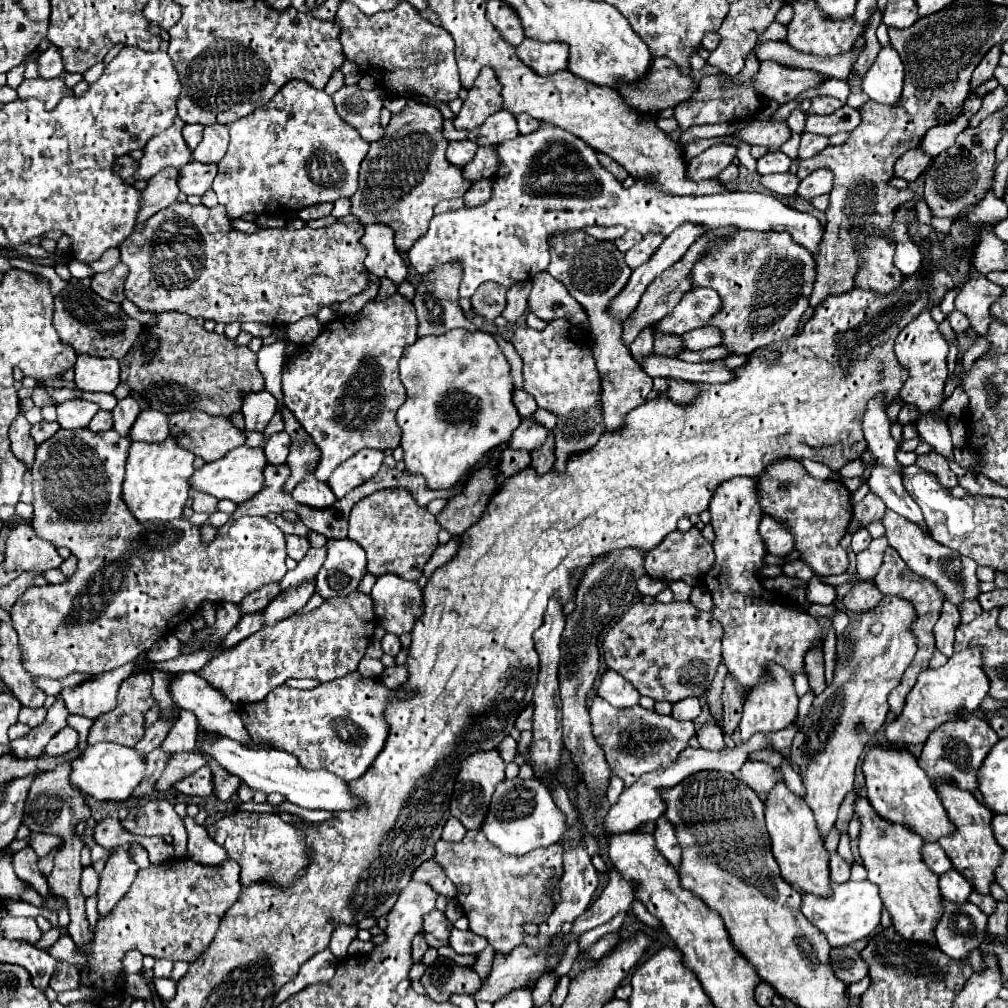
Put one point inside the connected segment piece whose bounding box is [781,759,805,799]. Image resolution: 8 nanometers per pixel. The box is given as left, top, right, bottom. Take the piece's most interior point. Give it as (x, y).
(793, 780)

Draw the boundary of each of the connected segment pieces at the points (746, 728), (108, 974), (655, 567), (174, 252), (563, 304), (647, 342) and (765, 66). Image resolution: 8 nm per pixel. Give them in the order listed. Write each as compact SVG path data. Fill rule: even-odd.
M767 667L767 679L763 679L749 695L743 707L743 717L739 723L739 731L741 731L741 741L747 741L751 735L755 733L773 733L773 731L781 731L789 725L795 723L797 719L797 703L799 697L795 693L793 687L793 677L787 671L781 671L781 667Z
M187 857L149 865L149 869L139 871L137 879L113 911L99 917L93 941L79 949L87 955L85 969L81 971L81 985L93 989L101 997L121 993L121 959L131 949L153 959L195 963L209 949L221 915L225 915L239 897L240 870L232 859L221 865L201 865Z
M691 529L687 533L681 531L673 531L669 533L653 551L647 553L645 557L645 569L647 575L651 575L653 579L661 579L665 583L671 581L679 581L685 575L693 575L693 577L701 577L705 575L705 571L709 571L709 565L713 565L713 547L709 541L703 539L699 529Z
M173 203L145 223L139 223L133 235L119 245L121 261L129 267L125 297L135 303L139 311L181 311L215 323L257 321L269 327L289 325L307 315L315 315L321 307L343 303L369 287L369 273L363 265L367 249L361 245L361 237L361 223L335 223L321 229L303 227L297 231L261 229L247 235L231 229L221 205L209 209L203 205Z
M547 271L537 275L537 279L532 279L529 311L545 321L551 321L555 317L569 317L573 325L589 329L589 319L583 307L569 295L565 285L553 279Z
M647 327L647 329L643 329L639 333L639 337L629 345L629 351L631 351L633 359L639 365L653 355L653 335L651 335L651 327Z
M761 61L759 73L755 75L753 81L755 81L755 91L761 97L787 103L799 97L809 87L821 85L825 79L819 79L815 71L789 69L775 61Z

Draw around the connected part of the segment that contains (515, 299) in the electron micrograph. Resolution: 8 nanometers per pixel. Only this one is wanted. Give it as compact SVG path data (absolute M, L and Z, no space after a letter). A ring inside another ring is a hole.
M521 285L507 291L507 307L503 309L503 317L509 323L515 323L527 311L527 299L523 295L519 299L519 289L521 289Z

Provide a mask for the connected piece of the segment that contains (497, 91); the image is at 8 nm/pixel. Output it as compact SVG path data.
M483 67L479 76L475 80L473 87L469 89L467 99L463 101L461 111L453 119L453 125L457 129L471 131L483 121L503 109L503 99L501 99L501 83L490 67Z

